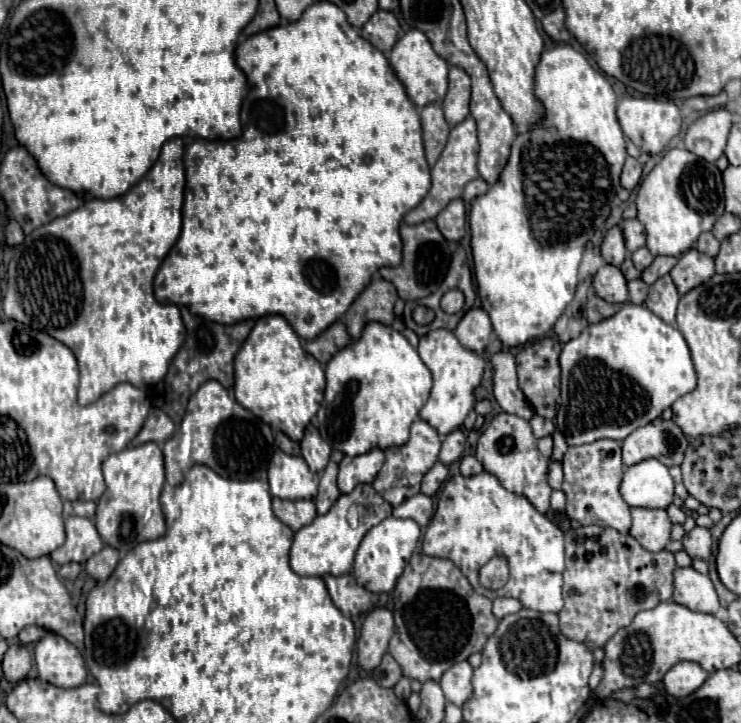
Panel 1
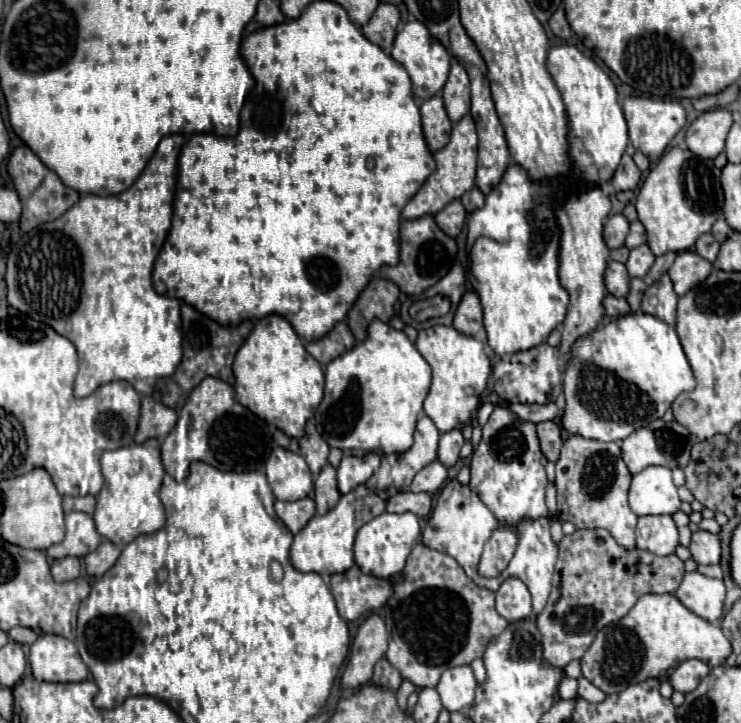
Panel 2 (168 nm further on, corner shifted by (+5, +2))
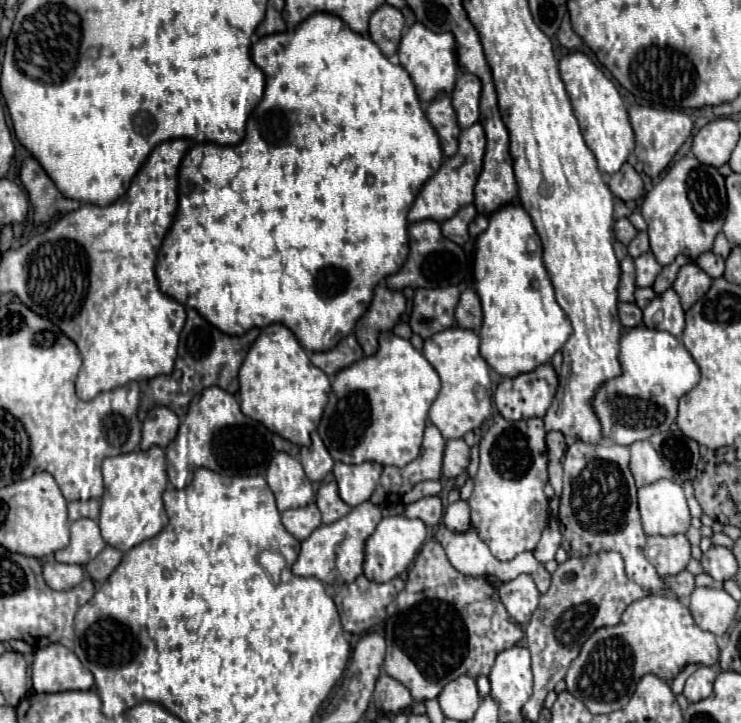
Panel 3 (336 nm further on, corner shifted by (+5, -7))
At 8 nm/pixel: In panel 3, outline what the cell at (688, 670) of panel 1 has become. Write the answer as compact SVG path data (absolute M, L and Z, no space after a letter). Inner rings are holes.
M699 666L685 682L685 690L683 690L683 696L689 700L689 702L699 702L703 698L707 698L713 690L713 682L717 678L717 672L709 666Z

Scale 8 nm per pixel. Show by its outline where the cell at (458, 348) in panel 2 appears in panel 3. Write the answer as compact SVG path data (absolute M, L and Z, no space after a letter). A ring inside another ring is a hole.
M447 328L425 340L423 356L441 378L441 390L429 408L431 424L439 428L445 440L463 438L465 432L477 430L491 414L491 378L489 366L479 352L479 336L473 330Z

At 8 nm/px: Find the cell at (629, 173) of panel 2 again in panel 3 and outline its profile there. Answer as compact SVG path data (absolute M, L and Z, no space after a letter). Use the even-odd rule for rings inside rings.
M623 164L621 170L609 178L609 190L621 200L639 200L643 196L643 180L631 164Z

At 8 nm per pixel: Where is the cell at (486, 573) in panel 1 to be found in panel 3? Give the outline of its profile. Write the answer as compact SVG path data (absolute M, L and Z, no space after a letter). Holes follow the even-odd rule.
M495 414L481 426L481 462L475 476L475 490L469 498L471 506L471 524L477 528L481 540L489 546L491 554L501 562L515 558L525 550L535 550L541 532L549 520L547 514L547 496L543 484L547 480L547 448L545 448L545 430L541 418L529 418L511 422L501 414Z

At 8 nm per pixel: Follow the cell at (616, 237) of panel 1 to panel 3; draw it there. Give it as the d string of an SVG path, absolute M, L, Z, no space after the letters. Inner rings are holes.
M619 218L615 222L615 240L619 240L621 244L629 244L633 238L635 238L637 230L631 226L631 222L627 218Z

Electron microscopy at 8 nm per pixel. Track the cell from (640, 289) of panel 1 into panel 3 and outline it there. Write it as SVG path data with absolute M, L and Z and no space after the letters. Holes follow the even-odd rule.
M637 288L635 290L635 304L639 308L645 308L653 300L653 296L655 296L655 292L651 288Z

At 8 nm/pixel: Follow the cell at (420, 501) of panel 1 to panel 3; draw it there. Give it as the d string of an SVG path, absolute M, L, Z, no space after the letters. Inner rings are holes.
M427 496L405 506L407 518L419 518L427 526L437 526L441 522L441 514L443 514L443 504L439 496Z

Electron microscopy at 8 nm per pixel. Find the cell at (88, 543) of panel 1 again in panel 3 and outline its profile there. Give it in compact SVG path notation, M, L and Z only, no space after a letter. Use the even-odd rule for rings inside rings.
M89 518L75 520L71 524L71 542L67 548L55 552L57 562L85 566L105 548L105 542L99 534L99 524Z

